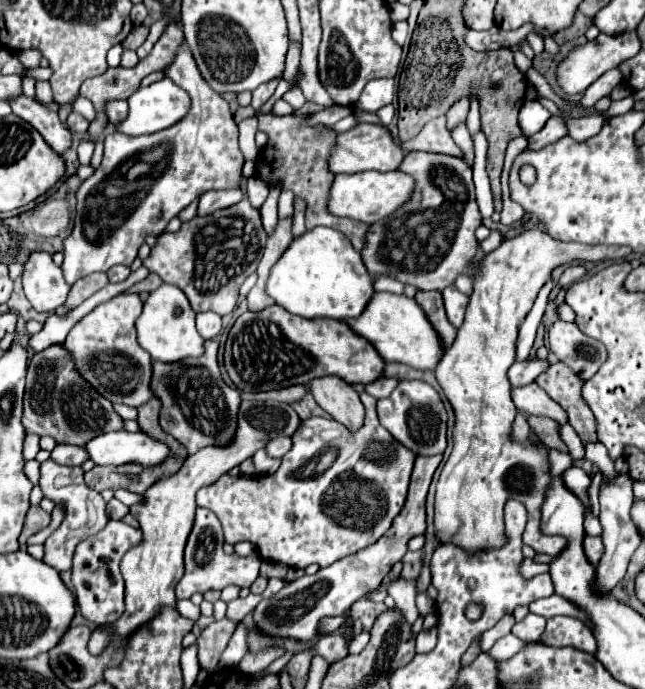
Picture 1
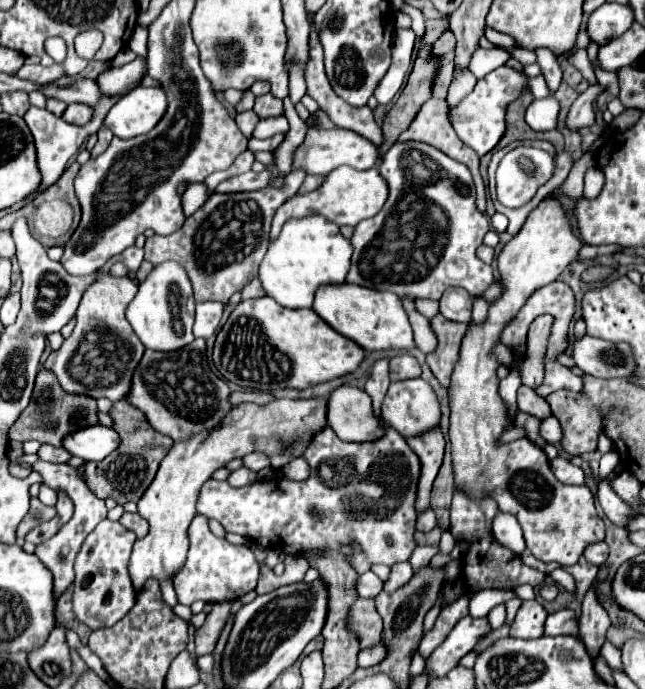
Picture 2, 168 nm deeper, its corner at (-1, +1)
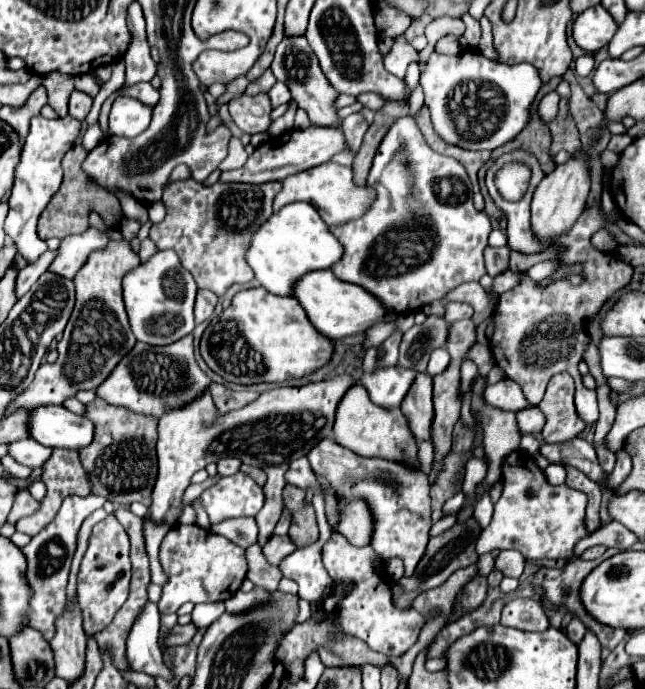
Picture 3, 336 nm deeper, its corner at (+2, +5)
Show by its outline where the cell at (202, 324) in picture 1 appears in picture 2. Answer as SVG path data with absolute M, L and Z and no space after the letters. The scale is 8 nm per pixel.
M211 300L199 302L195 326L193 326L195 338L209 338L211 334L215 334L219 328L219 322L221 322L221 312L223 312L221 302L211 302Z

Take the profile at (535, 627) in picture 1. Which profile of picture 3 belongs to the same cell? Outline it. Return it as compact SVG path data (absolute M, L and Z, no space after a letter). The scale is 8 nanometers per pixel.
M516 598L508 602L502 610L502 626L530 630L530 632L544 632L548 628L548 618L542 610L542 604L534 598Z

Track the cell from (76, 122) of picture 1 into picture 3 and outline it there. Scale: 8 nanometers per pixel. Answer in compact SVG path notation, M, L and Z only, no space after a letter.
M74 90L72 96L70 96L70 104L68 104L68 114L74 116L76 120L84 120L86 114L90 112L90 106L92 106L92 96L88 96L86 92L80 92L80 90Z

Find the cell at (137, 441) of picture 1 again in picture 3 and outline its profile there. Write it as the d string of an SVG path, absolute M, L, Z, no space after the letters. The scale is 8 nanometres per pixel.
M38 406L30 414L30 434L32 434L34 440L38 440L38 442L42 442L44 446L50 446L50 448L80 450L80 448L92 444L94 422L84 418L84 416L72 414L64 406Z

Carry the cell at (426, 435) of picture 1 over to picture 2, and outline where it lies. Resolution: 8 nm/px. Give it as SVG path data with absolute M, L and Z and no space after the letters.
M413 378L413 380L391 382L391 386L383 398L383 404L381 404L381 416L399 434L415 436L433 426L439 426L441 412L439 412L439 402L433 394L433 388L423 378Z

